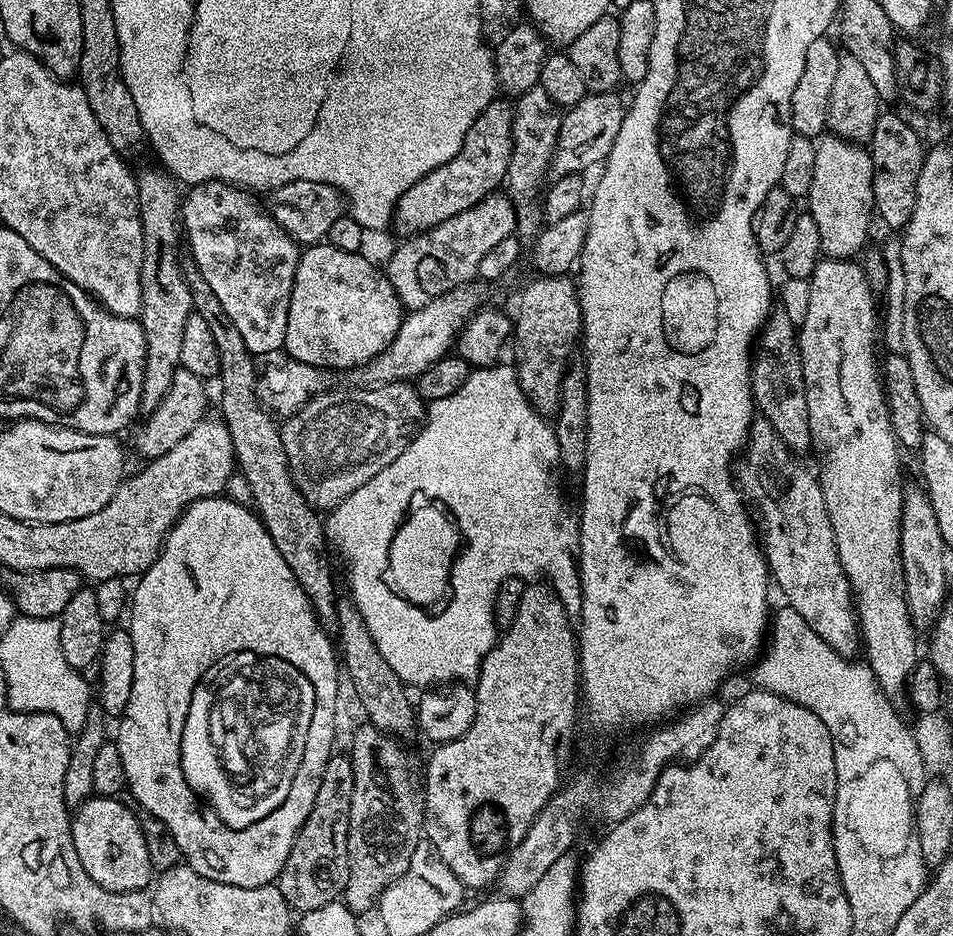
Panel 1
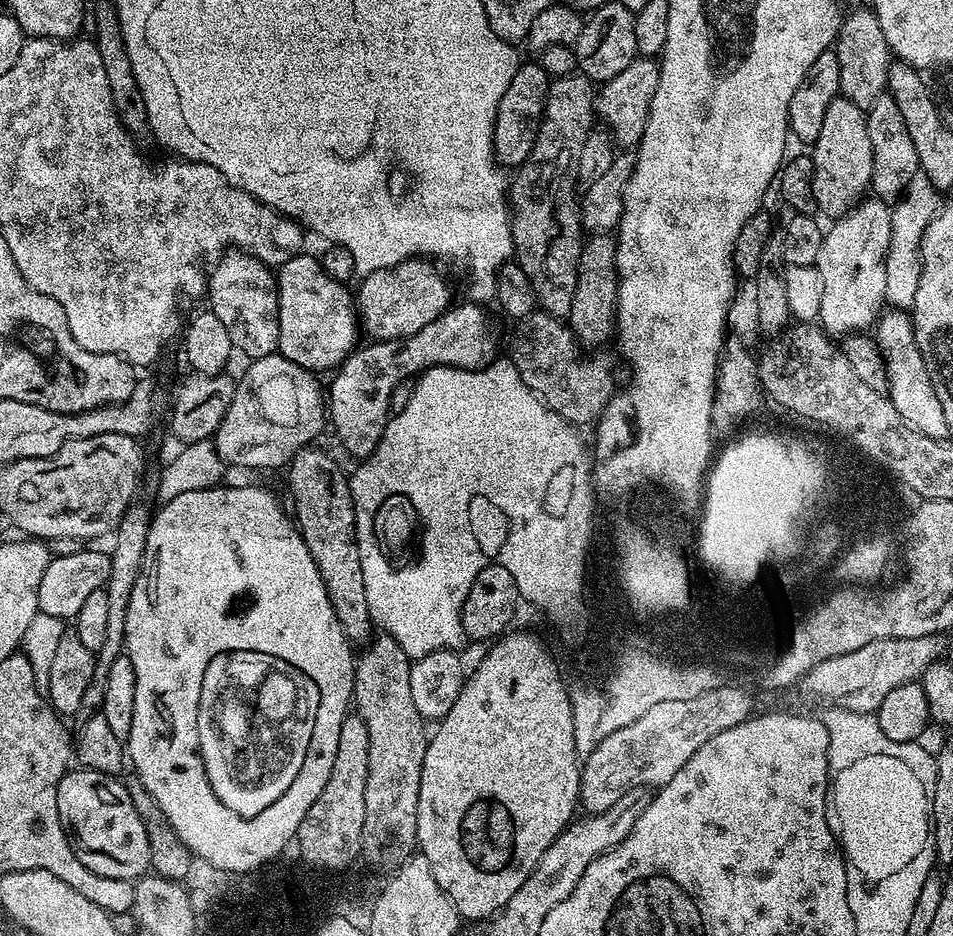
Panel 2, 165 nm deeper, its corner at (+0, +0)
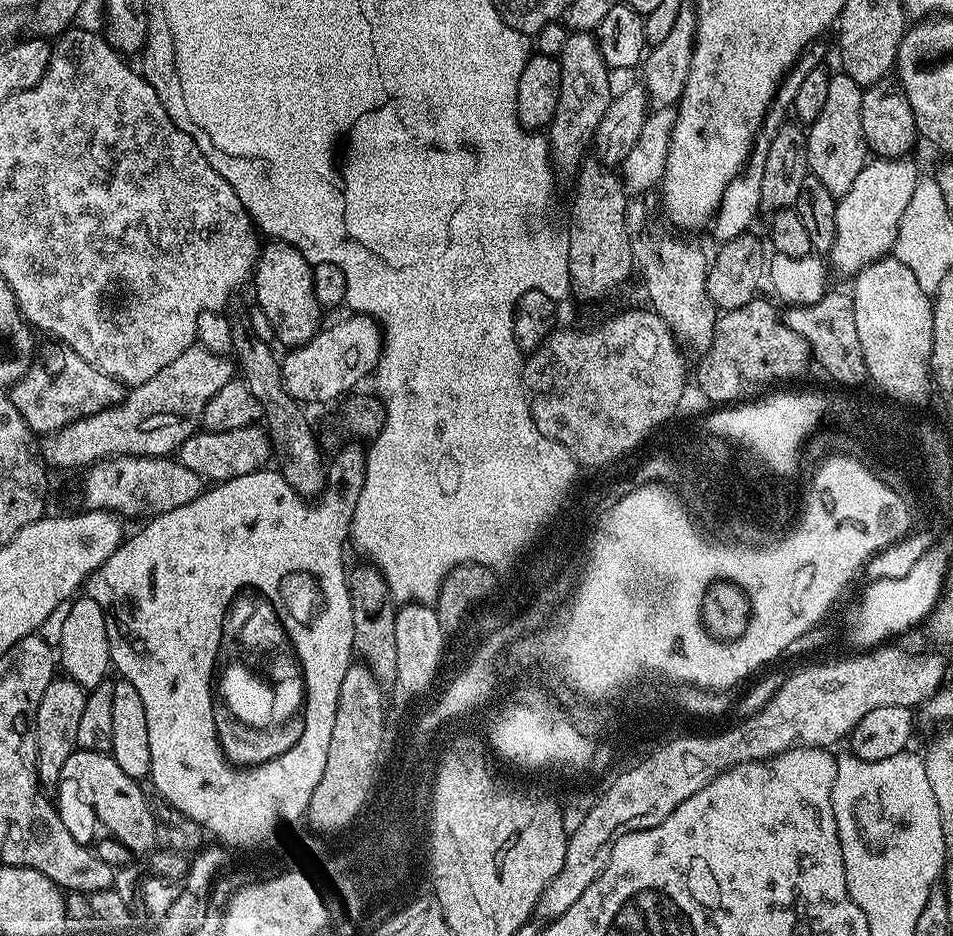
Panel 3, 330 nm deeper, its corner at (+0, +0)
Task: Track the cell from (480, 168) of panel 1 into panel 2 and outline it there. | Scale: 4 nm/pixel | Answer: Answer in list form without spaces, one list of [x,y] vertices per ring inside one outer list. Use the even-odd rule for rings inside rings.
[[[538,62],[521,63],[514,78],[510,78],[510,86],[506,86],[502,102],[498,102],[498,114],[492,123],[492,155],[496,163],[505,169],[519,169],[534,150],[534,142],[540,133],[540,119],[544,116],[549,83],[546,70]]]

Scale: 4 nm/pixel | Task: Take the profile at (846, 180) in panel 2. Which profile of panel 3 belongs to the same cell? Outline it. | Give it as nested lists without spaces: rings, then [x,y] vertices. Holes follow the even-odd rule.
[[[843,70],[830,75],[830,87],[826,89],[826,103],[822,109],[822,114],[818,114],[818,118],[807,129],[808,133],[808,166],[811,175],[818,178],[818,182],[822,182],[822,186],[826,186],[826,190],[830,190],[832,195],[839,198],[846,194],[846,190],[850,190],[850,186],[854,186],[854,178],[858,178],[858,174],[862,174],[865,164],[870,159],[870,149],[866,138],[862,134],[862,98],[864,97],[864,88],[850,77]]]

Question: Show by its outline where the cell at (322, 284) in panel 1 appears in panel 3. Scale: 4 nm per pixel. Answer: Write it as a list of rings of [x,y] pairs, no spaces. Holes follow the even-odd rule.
[[[269,239],[261,247],[256,257],[254,269],[254,284],[256,280],[255,307],[266,318],[272,327],[273,337],[284,346],[299,346],[314,338],[322,327],[320,315],[322,309],[318,298],[314,298],[312,285],[312,265],[293,244],[281,240]],[[268,243],[268,244],[267,244]]]

